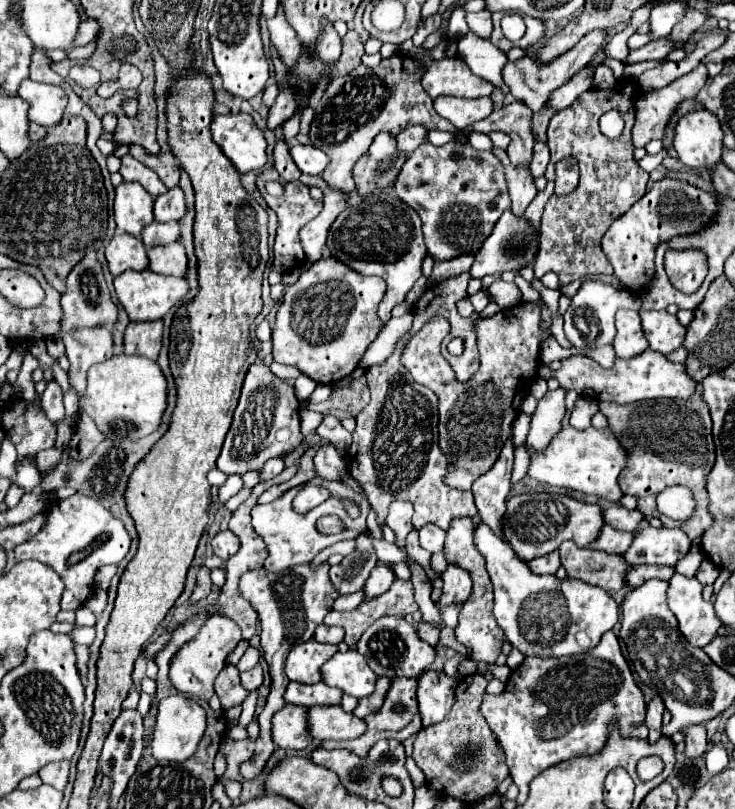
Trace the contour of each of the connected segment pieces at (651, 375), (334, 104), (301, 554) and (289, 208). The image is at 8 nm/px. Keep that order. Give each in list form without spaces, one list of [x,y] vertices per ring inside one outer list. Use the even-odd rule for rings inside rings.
[[[648,348],[636,358],[624,360],[616,358],[614,366],[610,370],[604,370],[600,364],[596,364],[592,358],[586,356],[572,356],[562,360],[562,366],[552,372],[548,366],[540,372],[540,378],[556,378],[562,388],[574,390],[584,398],[596,400],[596,402],[616,402],[616,404],[630,404],[638,400],[652,400],[652,398],[690,398],[696,390],[696,382],[686,374],[684,364],[674,364],[666,360],[664,354]]]
[[[410,58],[404,60],[382,60],[380,66],[368,68],[360,64],[352,74],[334,78],[324,96],[316,104],[316,116],[310,126],[310,142],[328,154],[330,164],[326,166],[322,178],[332,190],[350,194],[354,190],[352,166],[370,148],[372,140],[380,132],[398,134],[400,130],[424,124],[438,130],[452,130],[446,118],[440,118],[432,108],[432,98],[424,94],[420,86],[424,70],[418,68]]]
[[[312,478],[308,484],[328,488],[328,490],[332,492],[332,496],[330,496],[326,502],[322,502],[320,506],[316,506],[314,510],[310,510],[308,514],[304,514],[304,516],[302,516],[302,514],[296,514],[296,512],[292,510],[292,500],[294,500],[294,496],[298,494],[298,488],[288,490],[282,498],[274,500],[272,504],[258,504],[258,506],[252,510],[252,526],[254,526],[254,530],[262,536],[262,540],[264,540],[266,546],[268,546],[268,552],[270,552],[270,556],[268,556],[268,560],[266,560],[266,564],[264,564],[264,568],[266,568],[268,572],[280,572],[280,570],[286,570],[286,568],[292,568],[292,566],[298,566],[298,564],[306,564],[306,562],[310,562],[318,552],[322,552],[326,546],[330,546],[330,544],[334,544],[334,542],[340,542],[340,540],[356,538],[358,534],[362,534],[362,532],[366,530],[366,516],[368,516],[368,512],[370,512],[370,502],[368,502],[368,498],[366,498],[364,494],[354,492],[350,486],[346,486],[346,484],[340,482],[340,480],[338,480],[338,482],[328,482],[328,480],[322,480],[322,478]],[[338,494],[344,496],[344,498],[350,498],[350,500],[358,502],[360,512],[362,512],[360,518],[356,518],[356,520],[348,518],[348,514],[346,514],[342,502],[338,500]],[[328,514],[334,514],[334,516],[338,516],[338,518],[344,522],[344,530],[342,530],[340,534],[334,534],[334,536],[322,536],[322,534],[318,534],[318,530],[316,530],[316,520],[318,520],[320,516],[328,516]]]
[[[268,168],[268,170],[260,172],[258,178],[256,178],[256,186],[258,186],[260,194],[264,196],[264,200],[268,202],[268,206],[278,214],[278,234],[276,234],[274,262],[272,262],[272,264],[274,264],[274,270],[276,270],[276,272],[284,274],[284,272],[288,272],[288,270],[292,270],[292,268],[296,268],[296,266],[302,264],[302,260],[304,260],[304,250],[302,250],[302,244],[300,244],[300,240],[298,240],[298,230],[300,230],[302,226],[306,226],[312,218],[318,216],[318,212],[322,210],[322,200],[314,200],[314,198],[308,194],[308,186],[304,186],[302,182],[286,182],[286,184],[284,184],[284,190],[286,190],[284,196],[274,198],[274,196],[270,196],[270,194],[266,192],[266,188],[264,188],[266,180],[276,180],[276,168]]]

